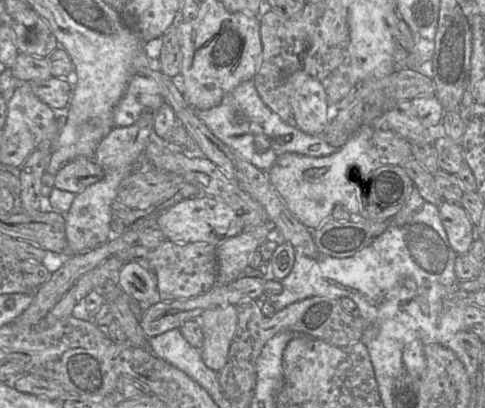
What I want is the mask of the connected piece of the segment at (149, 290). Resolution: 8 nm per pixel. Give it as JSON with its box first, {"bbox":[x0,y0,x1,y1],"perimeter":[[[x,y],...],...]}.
{"bbox":[117,261,157,305],"perimeter":[[[127,261],[117,273],[117,284],[131,299],[150,305],[157,298],[157,286],[150,272],[134,261]]]}

